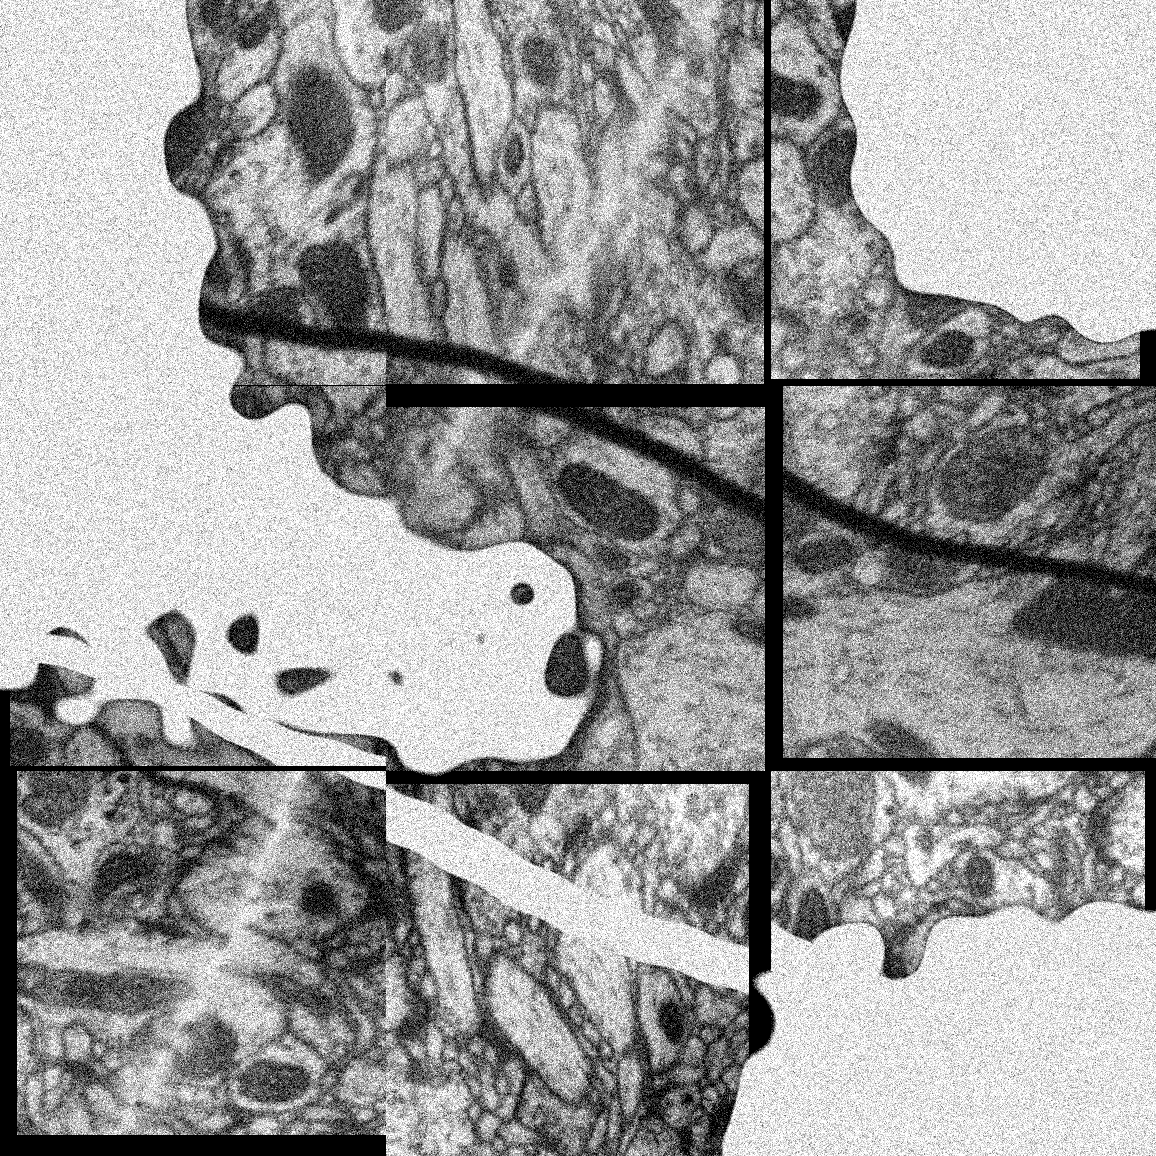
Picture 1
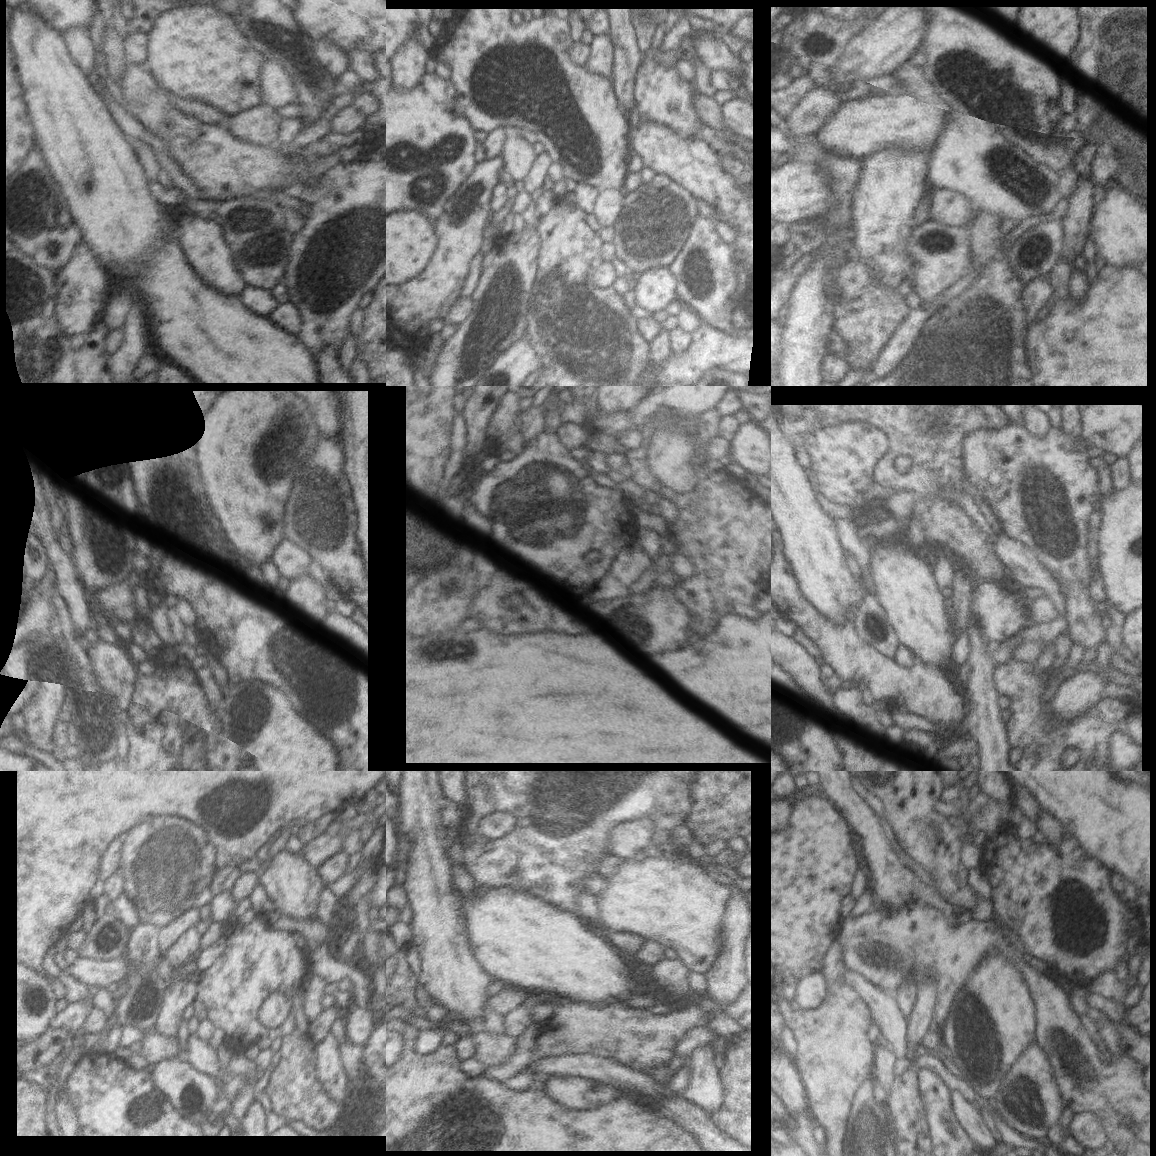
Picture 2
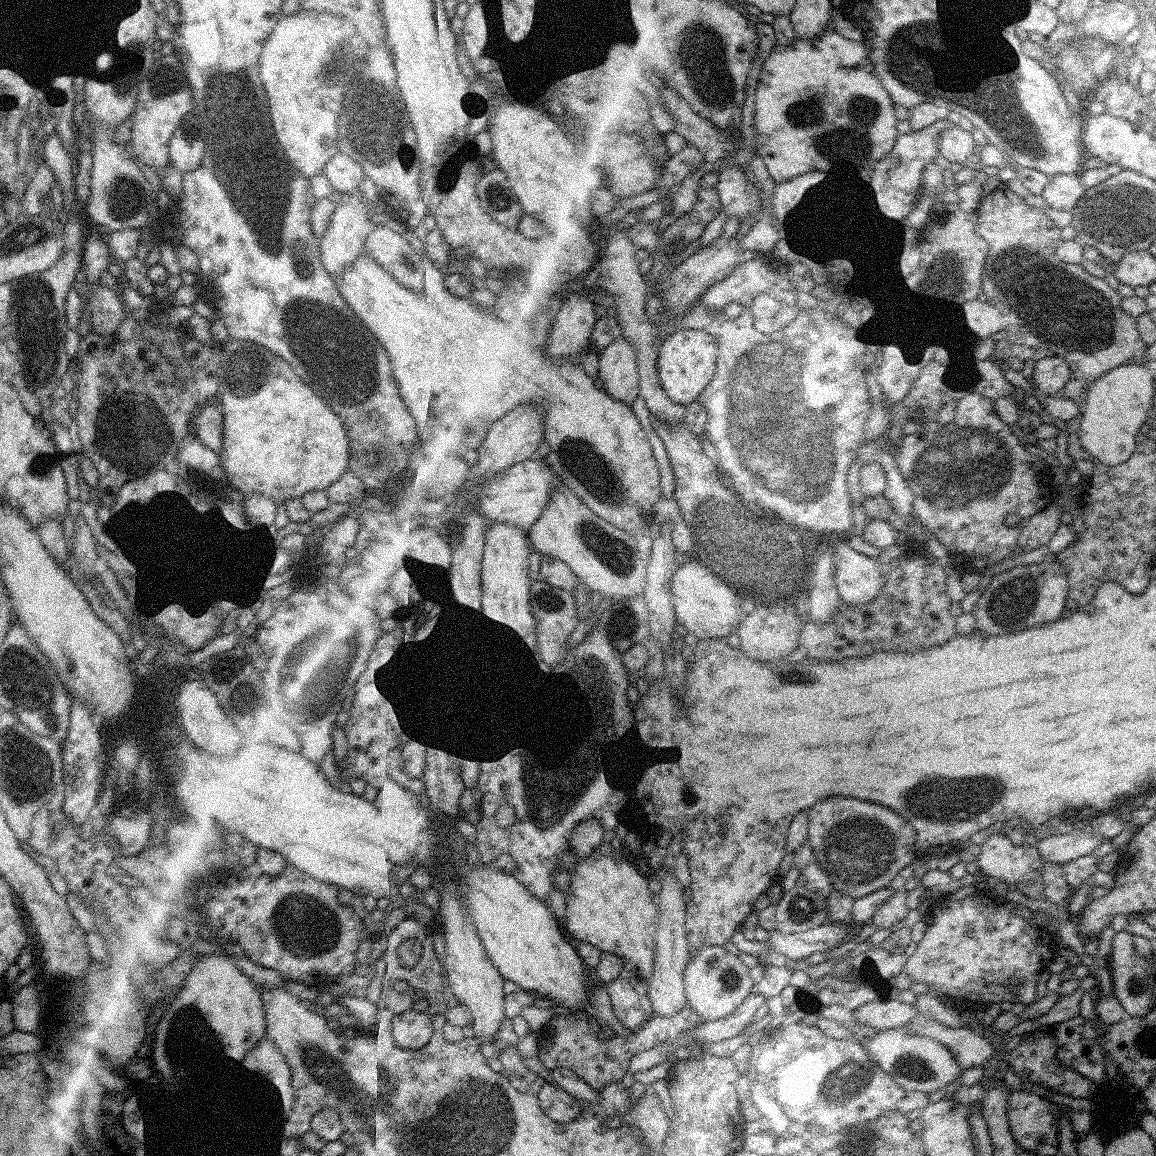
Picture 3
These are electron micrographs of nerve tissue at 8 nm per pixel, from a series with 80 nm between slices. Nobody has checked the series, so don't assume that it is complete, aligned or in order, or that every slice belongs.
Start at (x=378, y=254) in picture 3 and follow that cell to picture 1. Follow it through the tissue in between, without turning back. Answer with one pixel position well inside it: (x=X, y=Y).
(x=431, y=226)

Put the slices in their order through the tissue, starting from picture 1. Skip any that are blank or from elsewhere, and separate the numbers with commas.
1, 2, 3

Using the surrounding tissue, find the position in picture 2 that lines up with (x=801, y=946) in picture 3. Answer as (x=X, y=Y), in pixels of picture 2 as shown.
(x=105, y=973)

